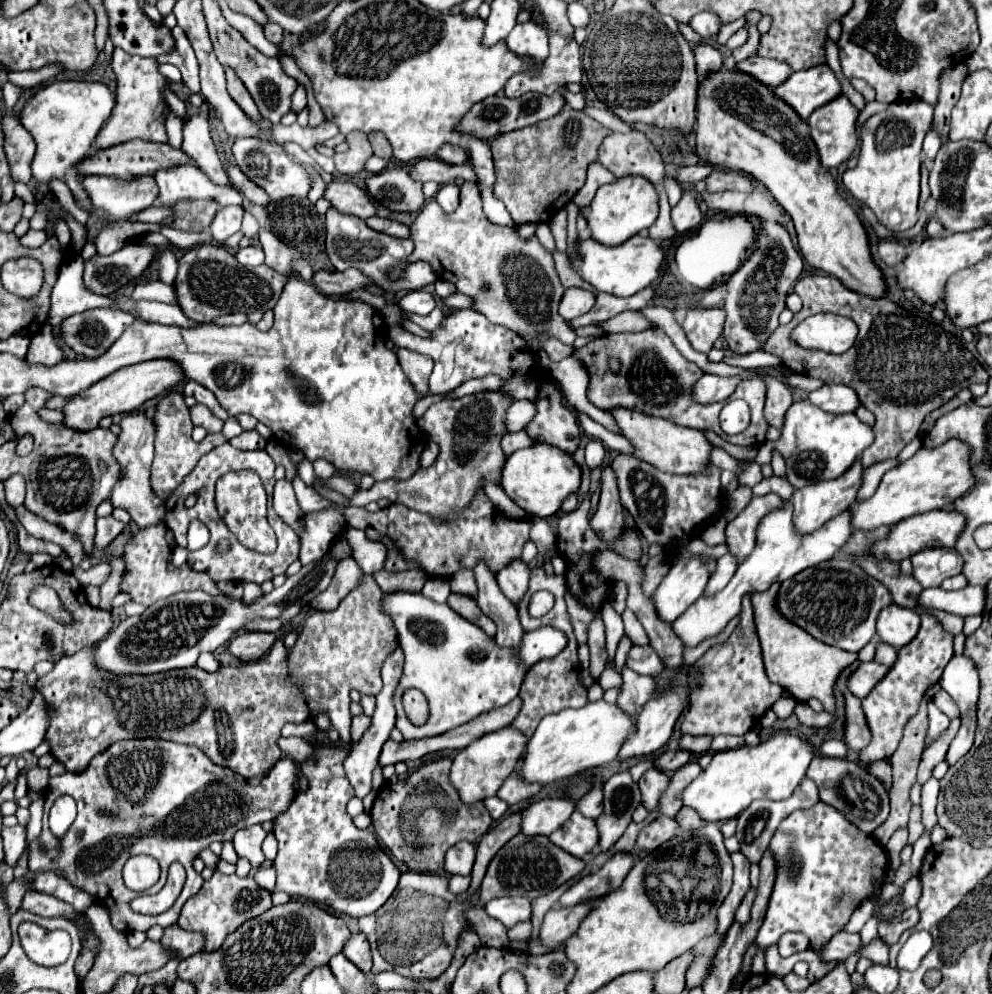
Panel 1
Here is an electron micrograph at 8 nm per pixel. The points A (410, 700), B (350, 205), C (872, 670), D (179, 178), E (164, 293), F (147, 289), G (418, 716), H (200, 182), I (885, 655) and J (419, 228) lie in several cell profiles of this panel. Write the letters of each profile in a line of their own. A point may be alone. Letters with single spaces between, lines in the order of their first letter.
A G
B
C
D H
E F
I
J

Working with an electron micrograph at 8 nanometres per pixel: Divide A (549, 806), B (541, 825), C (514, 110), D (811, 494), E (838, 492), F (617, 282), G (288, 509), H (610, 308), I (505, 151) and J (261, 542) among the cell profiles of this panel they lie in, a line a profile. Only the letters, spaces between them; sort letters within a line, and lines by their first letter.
A B
C
D E
F
G
H
I
J

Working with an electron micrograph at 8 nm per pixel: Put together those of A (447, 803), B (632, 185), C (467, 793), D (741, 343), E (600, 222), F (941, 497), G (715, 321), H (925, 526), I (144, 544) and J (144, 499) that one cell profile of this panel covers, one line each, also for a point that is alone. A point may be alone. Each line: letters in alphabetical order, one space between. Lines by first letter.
A
B E
C
D
F
G
H
I
J

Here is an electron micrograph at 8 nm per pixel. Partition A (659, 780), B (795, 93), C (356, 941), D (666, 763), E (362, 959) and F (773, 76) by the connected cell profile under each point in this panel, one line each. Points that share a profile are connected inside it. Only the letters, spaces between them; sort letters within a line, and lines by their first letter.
A
B
C E
D
F

